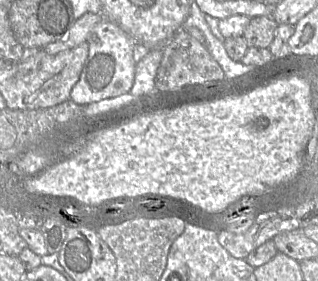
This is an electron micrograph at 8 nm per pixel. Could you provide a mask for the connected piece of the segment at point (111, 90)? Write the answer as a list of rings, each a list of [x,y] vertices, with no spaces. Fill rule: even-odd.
[[[103,19],[92,29],[87,42],[89,54],[79,80],[71,90],[70,99],[79,105],[87,105],[129,93],[136,70],[133,57],[135,41],[114,21]]]

